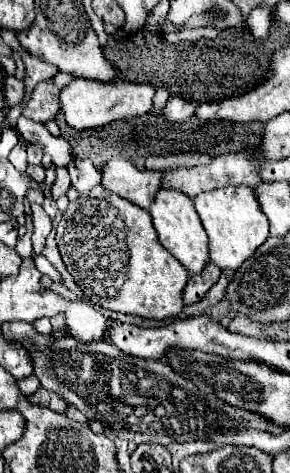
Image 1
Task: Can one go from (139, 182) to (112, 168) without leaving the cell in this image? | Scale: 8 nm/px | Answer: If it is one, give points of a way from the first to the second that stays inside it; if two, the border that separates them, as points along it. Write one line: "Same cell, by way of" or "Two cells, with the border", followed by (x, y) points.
Same cell, by way of (126, 174)

